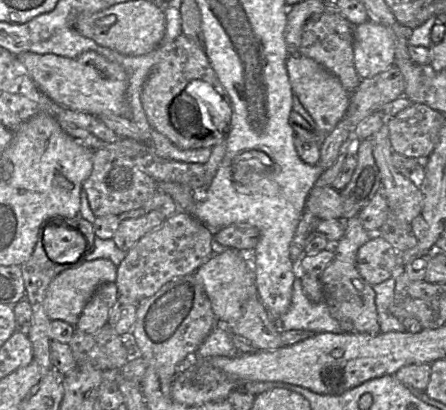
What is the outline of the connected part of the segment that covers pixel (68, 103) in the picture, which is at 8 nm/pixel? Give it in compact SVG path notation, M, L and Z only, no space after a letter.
M87 51L75 58L66 58L25 52L17 55L17 59L26 68L38 89L56 104L96 117L105 113L129 117L130 110L126 100L127 74L119 64L102 55Z

